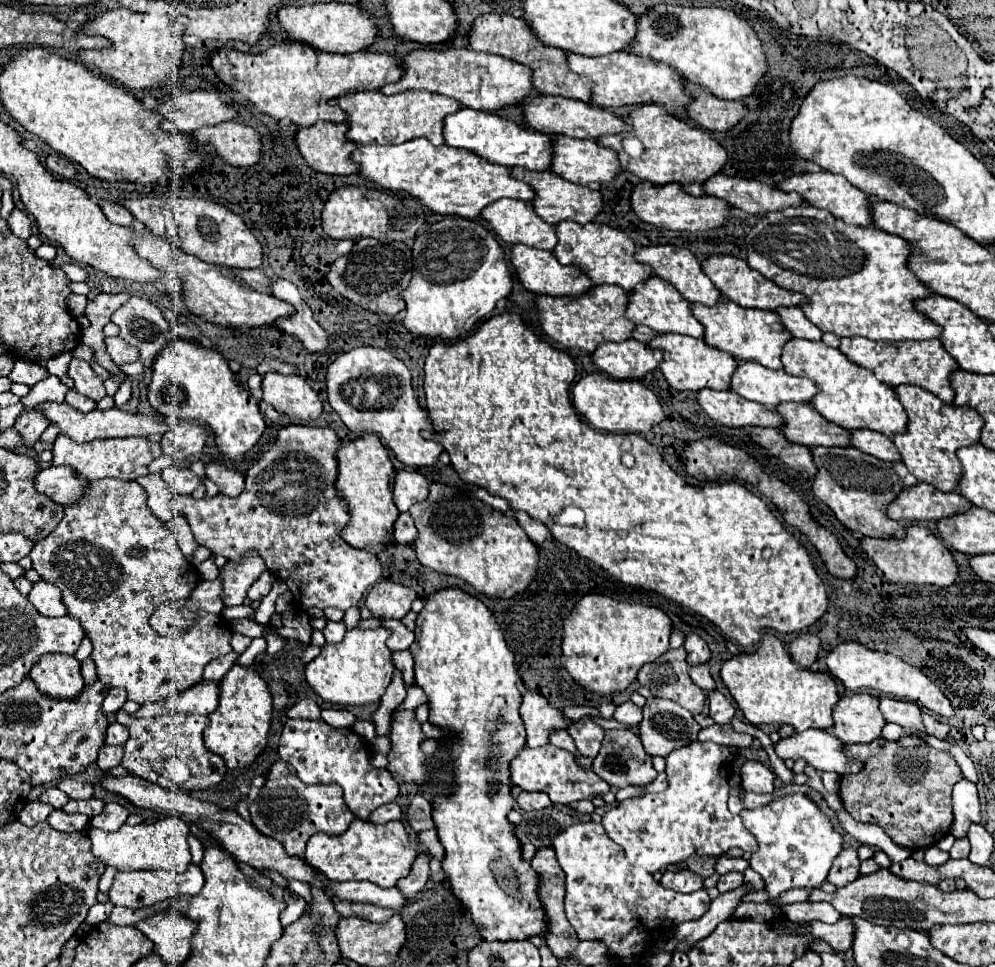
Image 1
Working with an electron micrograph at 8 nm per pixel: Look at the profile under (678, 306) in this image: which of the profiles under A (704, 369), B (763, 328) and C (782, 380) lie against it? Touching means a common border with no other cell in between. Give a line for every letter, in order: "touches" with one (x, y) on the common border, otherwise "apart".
A: touches (680, 333)
B: touches (697, 320)
C: apart

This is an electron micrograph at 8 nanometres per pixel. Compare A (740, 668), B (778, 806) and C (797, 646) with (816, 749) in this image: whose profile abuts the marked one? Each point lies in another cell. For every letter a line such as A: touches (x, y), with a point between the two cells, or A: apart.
A: touches (811, 728)
B: apart
C: apart

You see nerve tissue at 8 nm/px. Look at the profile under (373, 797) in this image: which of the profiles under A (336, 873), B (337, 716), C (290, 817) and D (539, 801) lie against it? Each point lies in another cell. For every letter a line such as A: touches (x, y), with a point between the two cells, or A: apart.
A: touches (361, 819)
B: touches (332, 725)
C: touches (320, 783)
D: apart

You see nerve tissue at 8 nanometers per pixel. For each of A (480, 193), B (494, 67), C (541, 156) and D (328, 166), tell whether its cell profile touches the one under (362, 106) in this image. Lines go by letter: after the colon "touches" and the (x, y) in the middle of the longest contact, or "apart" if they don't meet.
A: touches (402, 143)
B: touches (422, 90)
C: touches (442, 123)
D: touches (346, 136)

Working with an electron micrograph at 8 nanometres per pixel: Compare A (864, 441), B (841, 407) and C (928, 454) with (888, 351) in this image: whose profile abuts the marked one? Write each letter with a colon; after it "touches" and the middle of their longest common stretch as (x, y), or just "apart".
A: apart
B: touches (864, 367)
C: touches (926, 391)

